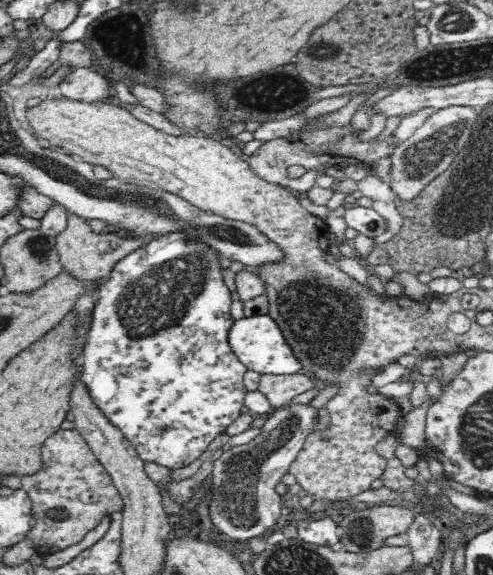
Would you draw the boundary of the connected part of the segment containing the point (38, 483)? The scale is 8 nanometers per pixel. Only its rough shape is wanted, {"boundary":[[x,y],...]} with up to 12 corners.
{"boundary":[[78,429],[41,447],[22,477],[46,557],[78,544],[123,502]]}

